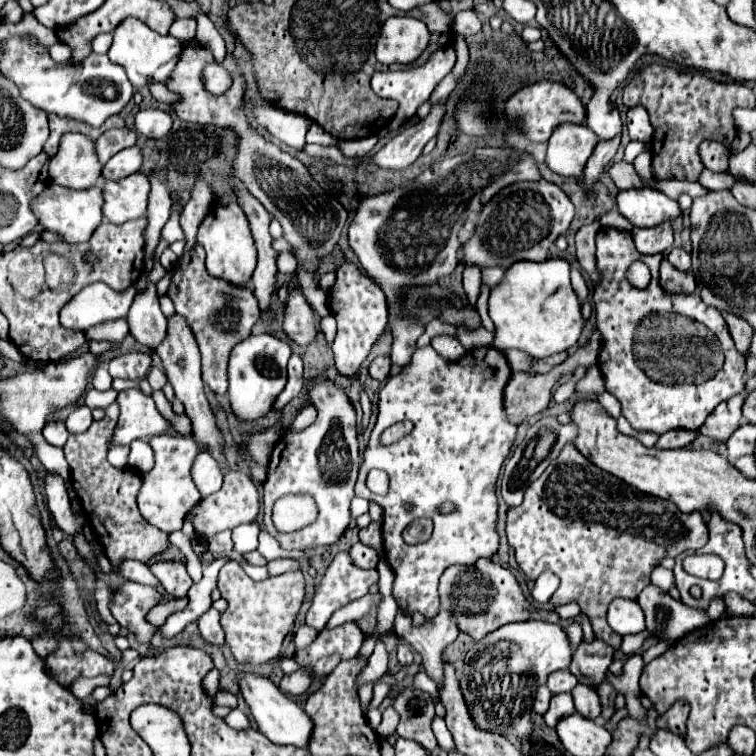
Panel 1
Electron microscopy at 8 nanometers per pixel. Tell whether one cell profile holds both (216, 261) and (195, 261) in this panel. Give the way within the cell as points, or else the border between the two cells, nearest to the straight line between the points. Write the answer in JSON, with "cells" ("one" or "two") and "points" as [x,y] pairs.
{"cells":"two","points":[[197,243],[199,243],[206,252],[205,266],[207,272],[211,276],[226,280],[229,284],[232,284],[232,287],[250,286]]}

